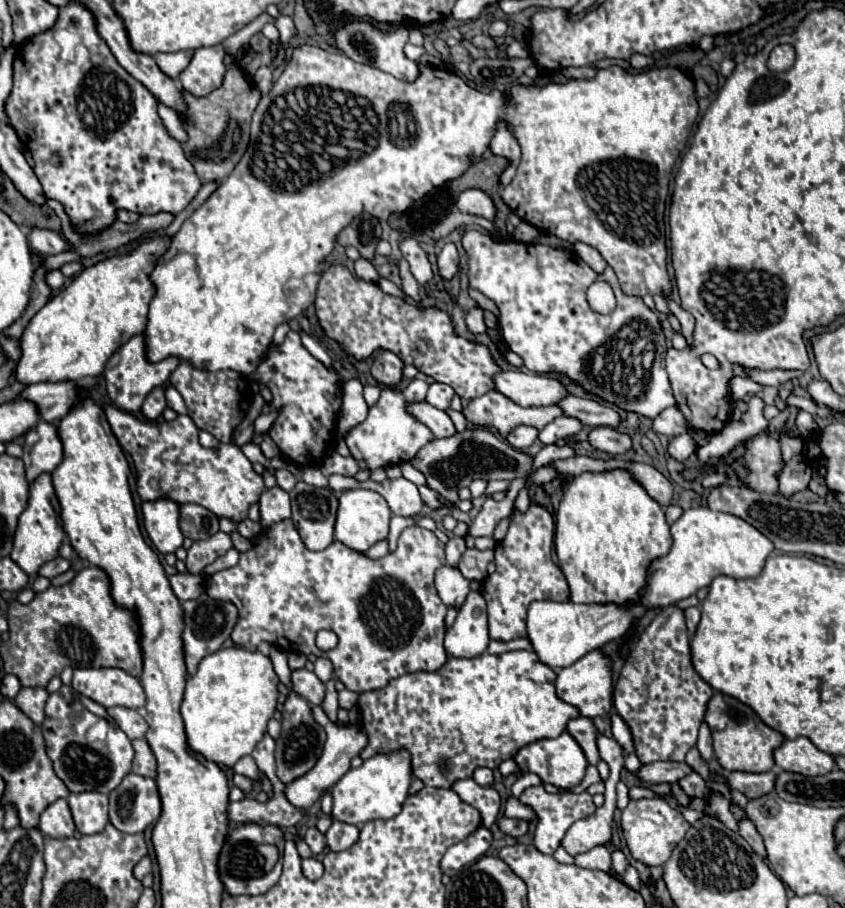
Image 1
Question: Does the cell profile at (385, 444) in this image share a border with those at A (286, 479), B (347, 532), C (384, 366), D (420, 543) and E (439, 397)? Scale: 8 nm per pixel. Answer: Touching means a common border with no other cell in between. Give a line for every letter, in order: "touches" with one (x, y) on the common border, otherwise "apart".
A: apart
B: apart
C: touches (391, 386)
D: apart
E: touches (426, 392)

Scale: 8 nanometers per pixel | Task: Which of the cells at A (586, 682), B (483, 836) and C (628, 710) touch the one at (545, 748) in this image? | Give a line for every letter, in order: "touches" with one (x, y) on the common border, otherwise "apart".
A: apart
B: apart
C: apart

